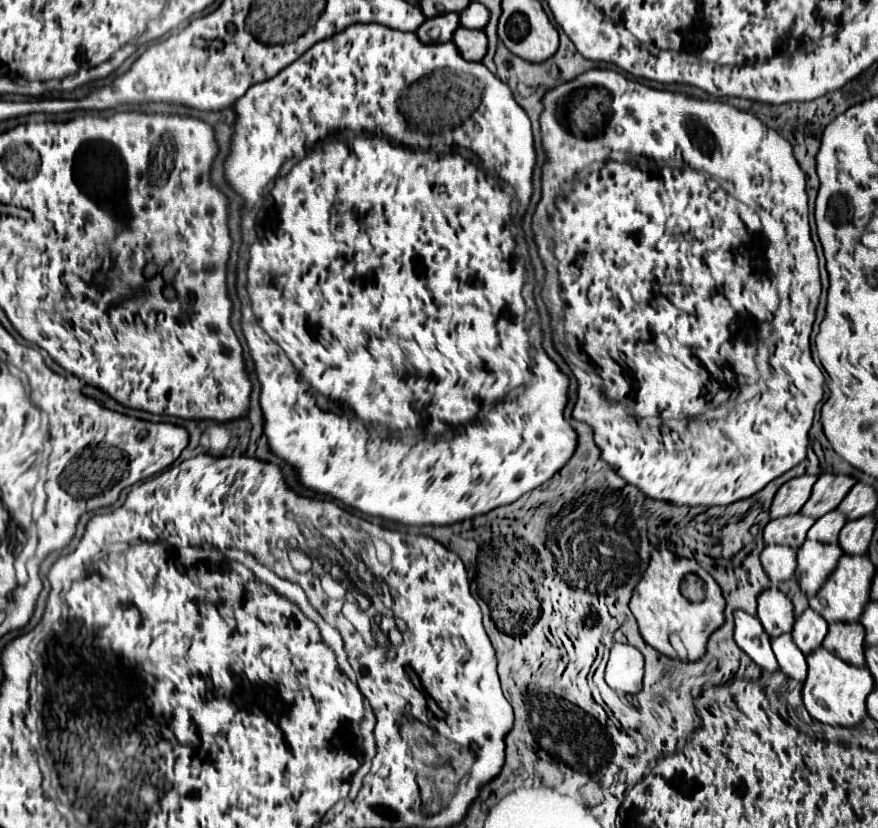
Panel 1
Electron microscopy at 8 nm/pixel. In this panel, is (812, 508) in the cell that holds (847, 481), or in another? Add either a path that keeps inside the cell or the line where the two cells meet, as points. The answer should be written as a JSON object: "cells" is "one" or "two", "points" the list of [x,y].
{"cells":"one","points":[[816,510]]}

